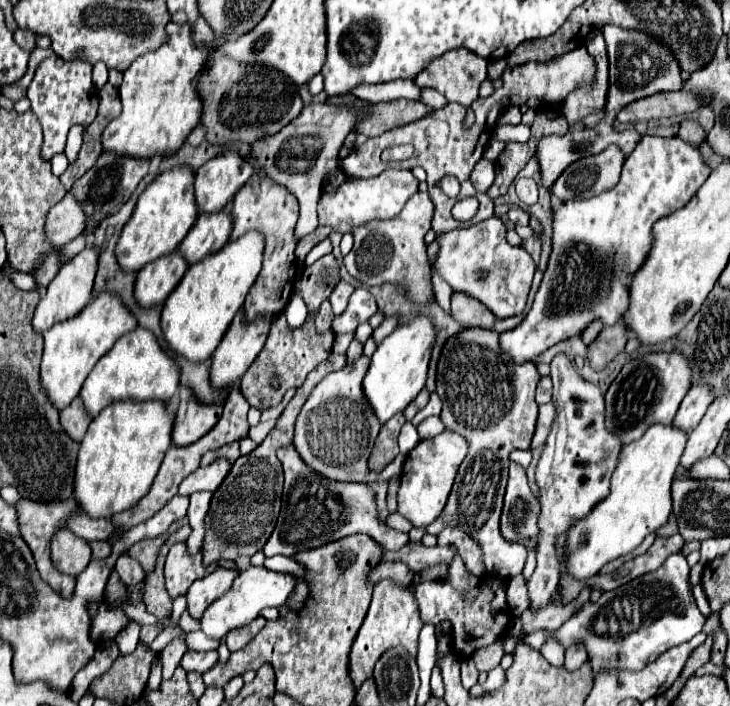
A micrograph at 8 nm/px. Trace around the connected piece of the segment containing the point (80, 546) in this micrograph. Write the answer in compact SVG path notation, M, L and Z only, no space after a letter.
M59 529L51 537L51 561L61 573L77 577L89 565L89 557L91 557L89 543L73 535L69 529Z

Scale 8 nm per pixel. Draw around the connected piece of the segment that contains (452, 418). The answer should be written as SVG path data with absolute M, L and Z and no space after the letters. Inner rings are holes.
M467 327L443 343L437 363L437 395L443 401L441 421L447 431L455 431L465 437L469 451L457 471L443 513L429 527L425 527L425 531L439 535L445 527L459 527L471 539L475 539L483 551L487 573L499 579L512 577L507 586L507 603L521 613L529 607L527 582L519 574L525 565L529 549L525 545L513 545L503 539L499 531L499 515L507 485L509 453L513 449L527 449L535 433L539 415L535 387L541 375L535 363L515 365L511 359L507 359L497 341L499 335L493 329ZM491 549L495 549L493 555Z

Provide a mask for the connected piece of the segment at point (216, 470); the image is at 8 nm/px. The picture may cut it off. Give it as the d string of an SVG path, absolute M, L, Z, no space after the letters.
M219 459L205 469L199 467L195 473L183 479L183 483L179 485L179 495L191 495L193 491L215 491L215 487L219 487L219 483L223 481L223 475L227 475L229 467L231 463L227 463L225 459Z

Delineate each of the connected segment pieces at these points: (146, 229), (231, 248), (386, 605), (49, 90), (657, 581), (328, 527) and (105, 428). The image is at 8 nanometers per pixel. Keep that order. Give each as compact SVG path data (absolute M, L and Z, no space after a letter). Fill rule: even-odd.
M175 167L171 171L165 171L159 175L141 195L137 201L137 207L131 215L131 219L125 223L117 247L115 257L119 267L125 273L135 273L147 263L161 259L165 255L171 255L183 237L189 233L191 225L195 223L195 195L191 195L191 183L193 173L189 167Z
M247 233L237 241L227 243L215 255L191 265L175 291L167 297L161 309L161 331L169 349L191 361L203 363L211 359L229 323L243 307L243 301L255 283L263 259L263 235Z
M393 581L377 583L373 589L371 607L367 611L367 617L359 629L359 635L351 647L351 679L355 679L355 687L361 687L365 679L373 675L373 667L377 659L391 647L405 647L411 657L417 655L417 635L423 627L423 621L419 617L419 609L413 597L413 585L403 589L395 585Z
M43 59L35 71L35 77L27 89L31 111L43 127L43 157L51 159L65 149L67 133L75 123L91 123L97 115L97 87L91 81L91 63L87 61L63 61Z
M673 553L653 573L641 575L613 591L605 591L599 601L587 601L577 613L573 613L559 629L525 635L527 643L541 649L549 639L559 641L565 649L571 645L583 645L589 655L593 677L609 669L639 671L647 663L655 661L663 651L683 641L689 641L701 631L705 615L699 611L689 583L689 565L683 553Z
M293 445L279 451L279 459L285 471L285 489L277 527L263 547L267 557L297 555L301 551L343 539L351 533L369 533L387 551L399 551L407 545L407 533L389 529L377 521L375 495L365 483L339 483L325 479L303 463Z
M125 401L125 403L113 403L111 407L105 407L89 425L81 449L77 455L75 465L75 483L73 483L73 497L83 513L87 513L93 519L111 519L115 513L127 511L135 507L151 489L151 483L159 471L159 465L171 447L171 423L173 417L167 415L165 403L155 401Z

